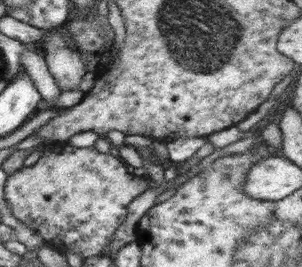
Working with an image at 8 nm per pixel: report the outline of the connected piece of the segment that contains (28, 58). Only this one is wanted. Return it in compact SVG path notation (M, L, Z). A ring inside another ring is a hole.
M27 46L27 49L22 52L20 61L40 92L41 98L49 102L51 107L55 106L52 100L56 99L62 90L58 87L53 75L48 71L46 57L43 57L37 48Z

